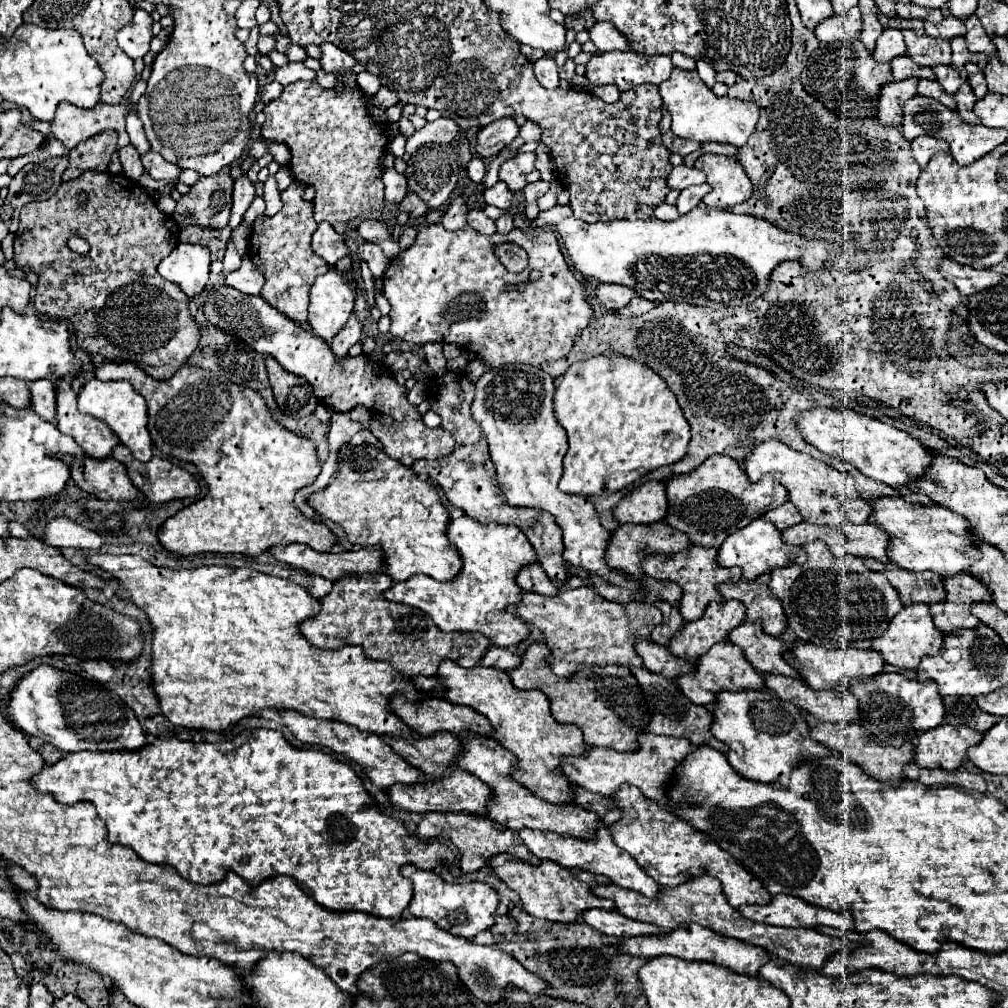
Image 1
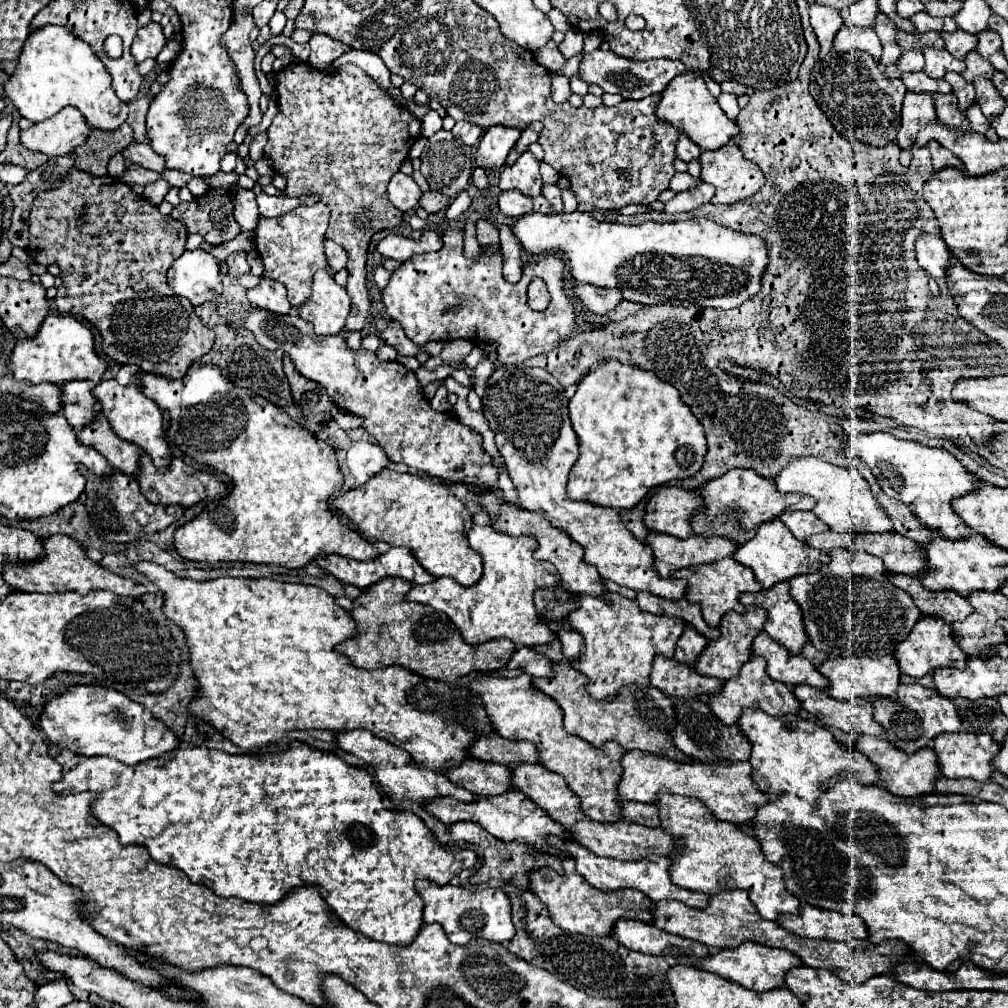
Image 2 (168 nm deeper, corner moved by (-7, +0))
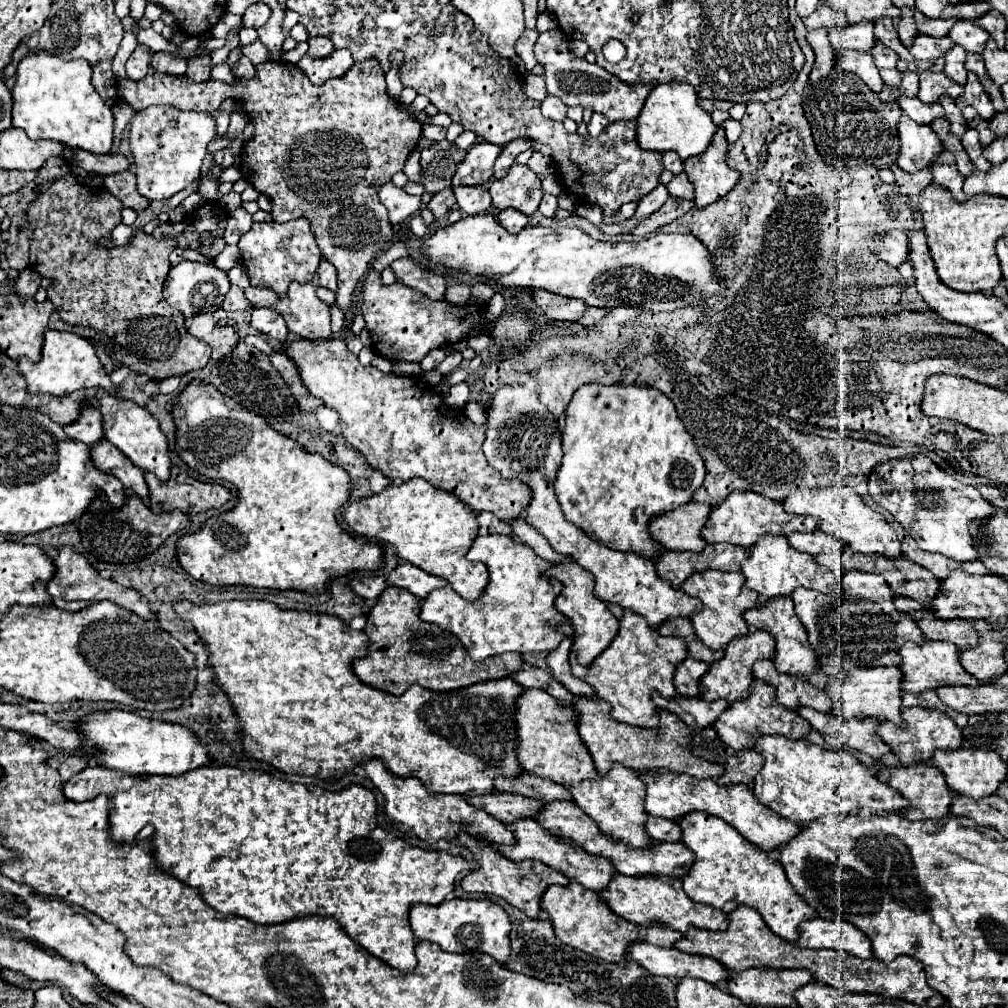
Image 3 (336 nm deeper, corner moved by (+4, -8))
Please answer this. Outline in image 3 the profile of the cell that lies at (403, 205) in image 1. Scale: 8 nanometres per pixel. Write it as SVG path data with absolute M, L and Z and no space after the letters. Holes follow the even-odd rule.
M445 188L445 190L437 192L437 194L431 198L431 202L427 204L427 210L431 210L435 218L439 218L439 216L445 216L453 206L455 206L453 190L451 190L451 188Z

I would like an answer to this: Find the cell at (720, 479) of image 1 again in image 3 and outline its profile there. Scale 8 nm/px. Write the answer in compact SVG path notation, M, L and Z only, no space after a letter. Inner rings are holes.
M731 492L721 504L711 508L709 520L705 522L705 528L701 532L701 538L709 544L715 542L731 542L743 548L749 548L757 542L763 534L791 534L791 532L813 532L817 528L815 516L797 516L787 514L783 510L783 504L771 498L765 498L755 492Z

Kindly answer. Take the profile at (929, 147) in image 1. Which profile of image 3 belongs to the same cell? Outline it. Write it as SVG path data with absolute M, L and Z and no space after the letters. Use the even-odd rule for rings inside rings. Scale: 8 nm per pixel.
M943 150L937 154L935 162L929 166L931 172L933 172L933 182L939 184L939 186L945 186L953 196L955 200L963 202L967 200L967 196L963 194L961 190L961 184L963 184L963 176L959 174L957 166L955 166L955 158L951 152Z

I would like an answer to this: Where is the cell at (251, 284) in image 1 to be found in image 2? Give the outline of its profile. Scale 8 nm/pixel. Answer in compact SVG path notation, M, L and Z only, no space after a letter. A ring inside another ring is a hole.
M262 278L260 286L248 290L248 300L254 308L264 308L274 314L290 314L292 306L286 298L286 288L280 282Z

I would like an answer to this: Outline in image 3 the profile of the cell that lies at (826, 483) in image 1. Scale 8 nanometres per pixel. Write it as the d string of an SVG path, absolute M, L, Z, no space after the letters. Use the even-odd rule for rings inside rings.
M829 486L829 488L803 488L801 492L793 492L783 500L783 508L785 512L793 512L793 514L811 514L817 516L819 522L819 530L825 534L831 534L839 540L843 540L851 550L855 552L865 552L865 554L883 554L889 558L897 558L901 556L901 544L897 540L895 530L885 522L885 518L871 510L861 496L849 488L849 486Z

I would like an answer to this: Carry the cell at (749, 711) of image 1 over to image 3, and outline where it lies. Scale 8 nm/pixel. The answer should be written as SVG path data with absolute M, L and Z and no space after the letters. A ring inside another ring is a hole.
M757 736L755 738L755 750L763 756L763 768L759 770L759 776L755 778L753 794L757 800L771 810L775 810L779 816L793 820L795 824L809 824L815 818L845 818L847 814L861 810L861 808L871 808L873 812L883 810L883 812L897 812L907 806L907 800L889 784L879 782L877 776L865 768L853 754L843 752L843 750L825 750L817 744L811 744L809 740L791 740L787 736Z

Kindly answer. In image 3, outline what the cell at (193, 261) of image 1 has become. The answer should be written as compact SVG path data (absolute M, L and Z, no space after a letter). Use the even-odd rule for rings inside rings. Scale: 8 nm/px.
M183 260L183 262L179 262L177 266L173 266L169 270L169 276L165 280L163 296L185 318L191 318L197 312L219 308L223 298L225 298L225 294L227 294L227 290L229 290L227 272L215 268L213 264L201 264L201 262L187 262L187 260Z

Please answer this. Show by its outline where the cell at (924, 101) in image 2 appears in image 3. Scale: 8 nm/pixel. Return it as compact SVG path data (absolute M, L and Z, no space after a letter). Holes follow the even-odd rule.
M901 114L899 120L899 140L901 148L897 154L897 166L905 172L917 172L929 166L937 152L943 150L941 140L929 124L913 124L909 116Z

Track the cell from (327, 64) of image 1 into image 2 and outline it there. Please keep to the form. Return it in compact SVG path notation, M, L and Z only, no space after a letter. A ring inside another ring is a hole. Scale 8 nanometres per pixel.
M314 34L308 44L312 48L312 54L310 54L308 62L318 70L328 68L338 56L342 56L344 52L350 50L350 46L334 40L334 38L326 36L326 34Z

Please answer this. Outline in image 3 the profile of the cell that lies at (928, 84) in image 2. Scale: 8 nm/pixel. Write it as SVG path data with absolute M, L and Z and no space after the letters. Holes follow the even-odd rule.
M899 96L899 106L901 110L915 122L919 124L931 124L935 118L939 116L945 116L943 108L939 106L939 102L933 102L933 104L925 104L921 102L919 98L915 96Z

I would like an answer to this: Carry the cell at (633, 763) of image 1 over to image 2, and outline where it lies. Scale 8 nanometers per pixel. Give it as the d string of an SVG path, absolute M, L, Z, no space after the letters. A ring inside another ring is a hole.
M630 750L622 758L622 768L624 772L618 784L618 792L622 800L656 802L658 794L664 794L664 792L694 796L702 800L716 818L734 822L734 824L752 824L758 808L768 802L768 794L764 794L752 780L750 762L736 762L736 764L676 762L672 758Z

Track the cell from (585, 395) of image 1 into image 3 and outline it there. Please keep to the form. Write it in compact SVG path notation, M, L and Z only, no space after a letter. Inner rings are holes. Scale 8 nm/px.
M583 384L573 394L565 412L563 452L563 464L555 480L555 496L565 518L585 530L589 538L599 540L609 548L623 552L631 550L647 558L655 558L663 550L649 536L649 520L689 502L705 478L703 458L697 452L695 440L681 424L673 402L655 388L635 384Z

